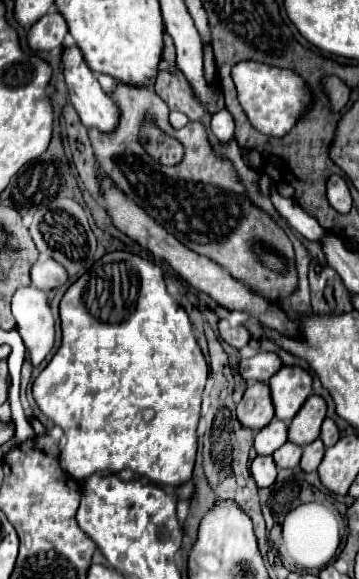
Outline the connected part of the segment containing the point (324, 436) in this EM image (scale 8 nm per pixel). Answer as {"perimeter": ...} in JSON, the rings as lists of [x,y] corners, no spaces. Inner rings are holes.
{"perimeter":[[[325,418],[325,422],[323,422],[323,426],[321,426],[321,436],[319,436],[321,440],[323,440],[323,444],[329,448],[329,446],[333,446],[337,440],[339,440],[339,430],[337,430],[337,426],[335,426],[335,422],[331,420],[331,418]]]}

